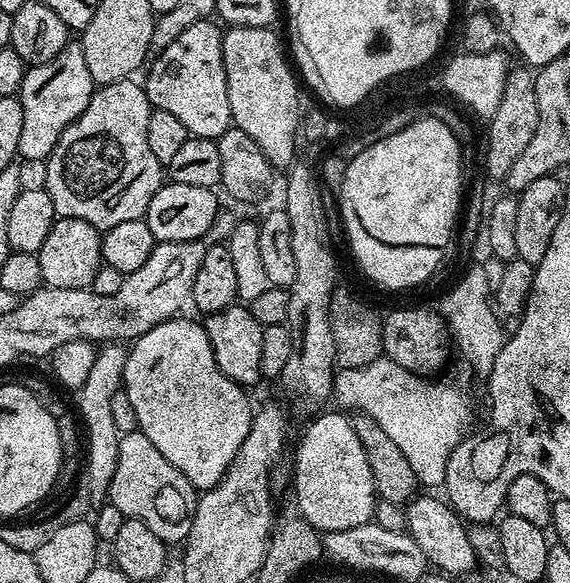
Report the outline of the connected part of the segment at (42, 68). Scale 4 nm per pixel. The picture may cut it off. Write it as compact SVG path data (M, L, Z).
M68 40L67 45L49 59L49 63L30 66L17 94L24 108L18 156L27 161L46 162L65 127L69 127L69 123L77 120L81 111L89 107L89 99L96 88L93 75L89 75L89 67L85 64L82 40Z

